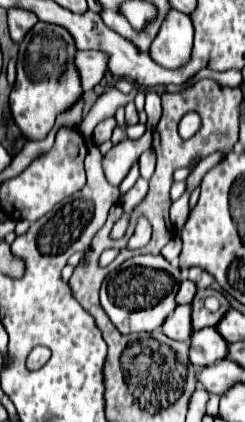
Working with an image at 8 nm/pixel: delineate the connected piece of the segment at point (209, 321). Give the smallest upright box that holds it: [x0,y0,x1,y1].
[192,288,228,328]

